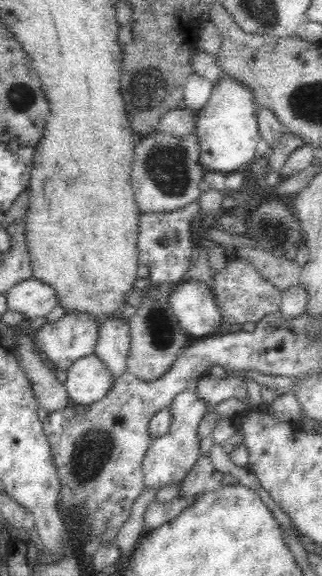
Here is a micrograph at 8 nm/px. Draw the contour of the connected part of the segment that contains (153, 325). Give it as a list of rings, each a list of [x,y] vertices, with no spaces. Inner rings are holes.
[[[143,294],[142,302],[136,307],[128,322],[131,343],[125,371],[144,381],[160,378],[188,343],[187,333],[178,323],[170,302],[161,297],[148,298]]]

